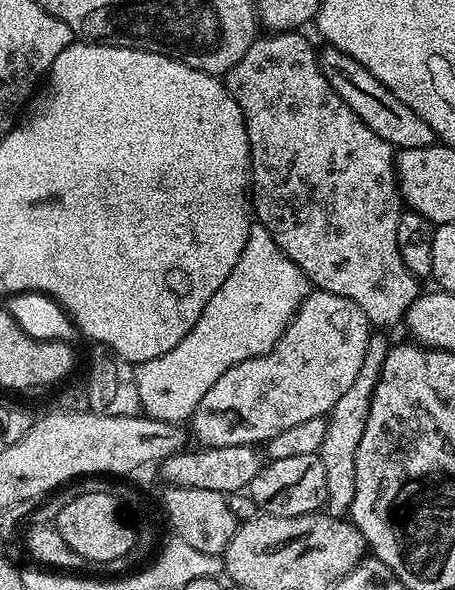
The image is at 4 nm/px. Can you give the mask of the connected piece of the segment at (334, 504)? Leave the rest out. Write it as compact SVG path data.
M373 333L369 336L367 353L363 357L363 365L359 367L359 377L355 377L355 385L335 401L328 416L327 437L319 452L323 461L323 469L327 469L327 511L330 515L345 517L350 514L355 497L355 453L359 449L359 441L363 438L363 429L367 426L367 413L371 413L371 397L375 393L375 385L381 376L383 361L391 346L384 334Z

